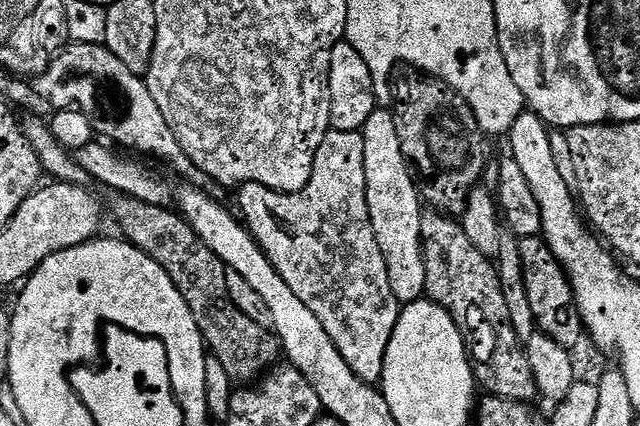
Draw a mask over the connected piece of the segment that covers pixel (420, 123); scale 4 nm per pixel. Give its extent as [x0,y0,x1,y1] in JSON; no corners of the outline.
[395,68,489,215]

